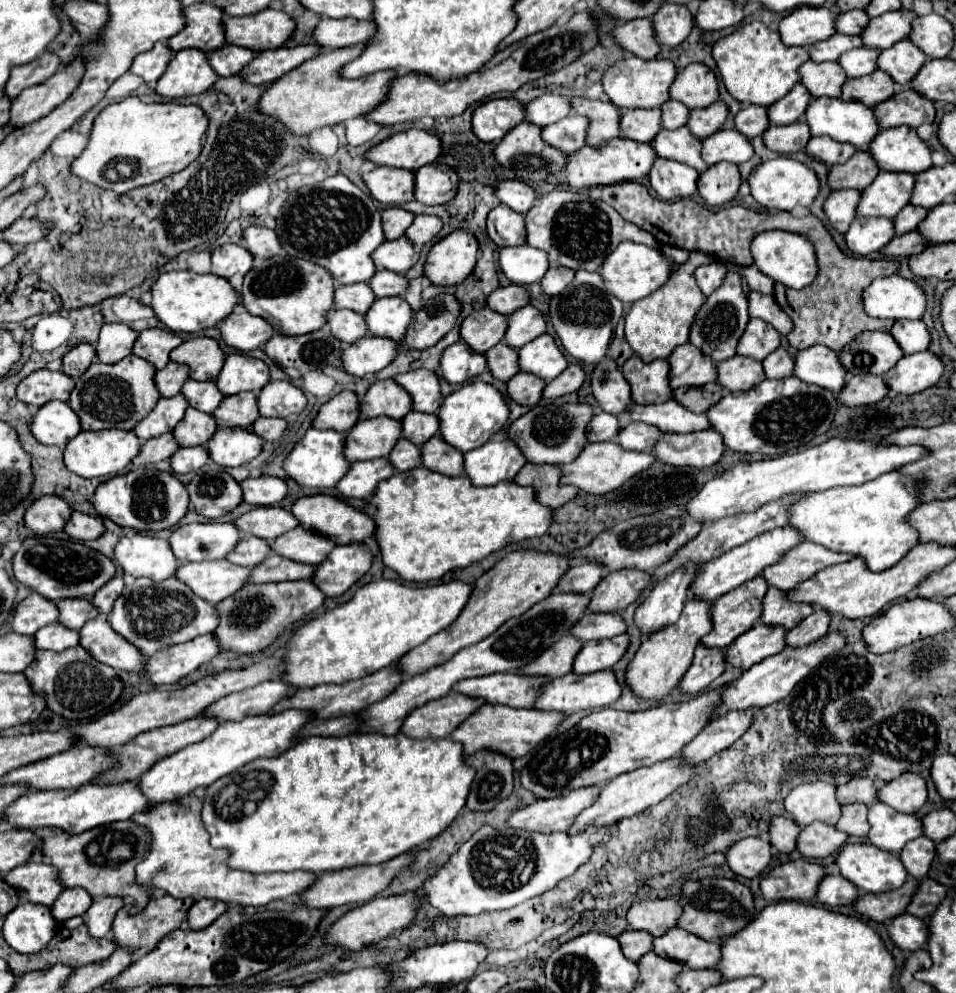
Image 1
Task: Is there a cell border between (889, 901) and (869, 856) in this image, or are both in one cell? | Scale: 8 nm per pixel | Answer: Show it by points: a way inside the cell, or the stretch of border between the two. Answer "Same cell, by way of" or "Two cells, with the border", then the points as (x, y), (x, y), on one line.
Two cells, with the border (861, 893), (884, 893), (892, 890), (897, 890), (900, 889), (907, 882), (907, 879), (909, 879), (909, 877)

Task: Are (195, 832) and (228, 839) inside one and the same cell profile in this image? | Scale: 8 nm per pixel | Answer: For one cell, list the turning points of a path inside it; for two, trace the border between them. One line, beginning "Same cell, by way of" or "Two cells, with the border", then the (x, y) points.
Two cells, with the border (203, 800), (201, 817), (210, 835), (211, 847), (224, 849), (229, 852), (229, 856), (225, 859), (228, 868), (250, 873), (290, 873), (302, 871)

